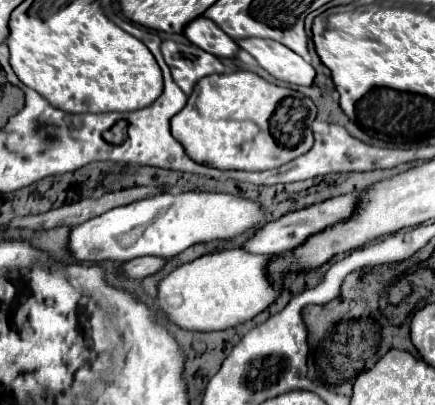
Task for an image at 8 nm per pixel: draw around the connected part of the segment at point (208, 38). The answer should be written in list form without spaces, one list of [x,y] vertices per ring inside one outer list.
[[[200,16],[186,26],[186,36],[192,44],[200,46],[202,50],[218,56],[218,58],[234,58],[240,46],[234,38],[222,32],[212,20]]]

